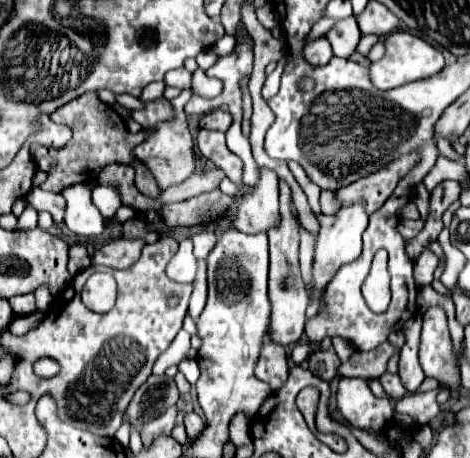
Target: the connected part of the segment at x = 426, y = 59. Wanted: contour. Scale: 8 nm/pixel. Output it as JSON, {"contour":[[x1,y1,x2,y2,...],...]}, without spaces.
{"contour":[[392,33,386,39,386,53,380,61,370,65,370,79,378,89,394,89,418,79,426,79,434,73,438,73,445,66,445,60,442,52,435,46,426,41,422,41,420,37,412,35,412,33]]}

